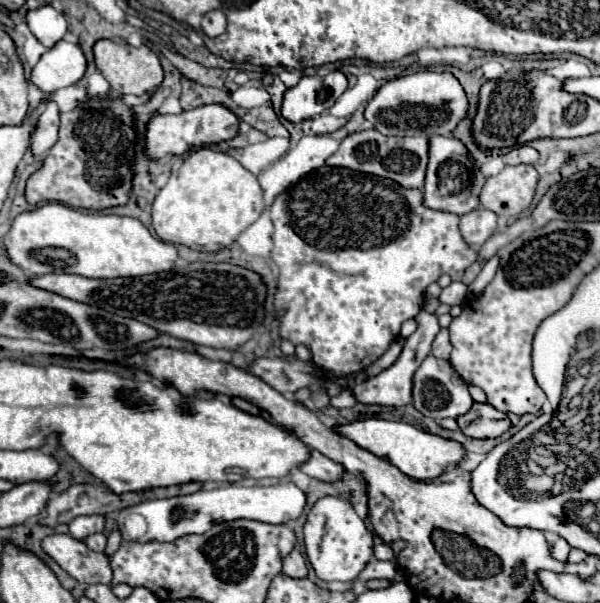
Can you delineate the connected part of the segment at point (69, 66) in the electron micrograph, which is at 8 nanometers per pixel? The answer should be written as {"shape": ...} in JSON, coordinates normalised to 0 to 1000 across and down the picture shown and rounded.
{"shape":[[[108,66],[95,70],[95,76],[82,80],[55,109],[52,136],[72,153],[92,153],[95,146],[108,146],[138,129],[145,116],[145,100],[128,73],[115,73]]]}

